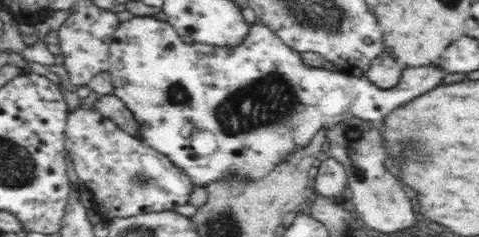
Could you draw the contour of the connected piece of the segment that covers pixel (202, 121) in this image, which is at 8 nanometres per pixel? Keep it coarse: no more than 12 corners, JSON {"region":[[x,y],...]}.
{"region":[[123,21],[114,96],[201,186],[267,175],[322,127],[379,122],[383,90],[304,66],[263,24],[235,50]]}

